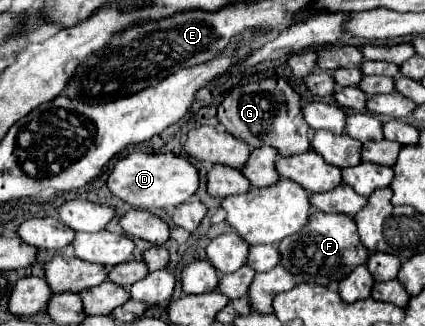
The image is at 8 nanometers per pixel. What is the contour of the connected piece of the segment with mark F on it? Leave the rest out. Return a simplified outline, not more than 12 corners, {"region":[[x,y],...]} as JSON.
{"region":[[313,211],[279,245],[299,281],[337,289],[363,265],[351,217]]}

